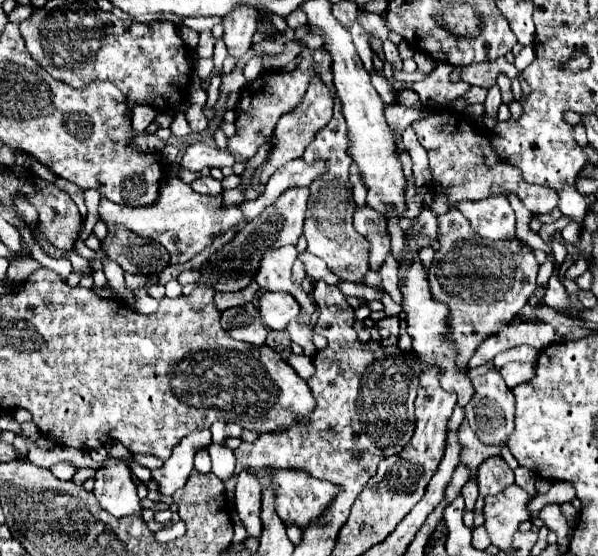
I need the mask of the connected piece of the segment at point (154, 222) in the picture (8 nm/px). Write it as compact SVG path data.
M167 177L161 181L159 197L153 205L127 207L127 205L111 203L109 199L101 199L99 219L107 225L109 231L115 227L125 227L137 235L143 235L161 243L169 251L171 265L177 265L193 259L201 249L205 249L213 241L215 235L231 229L233 225L243 223L243 213L237 207L231 207L231 209L221 209L221 207L223 207L221 195L205 197L195 193L179 177Z

